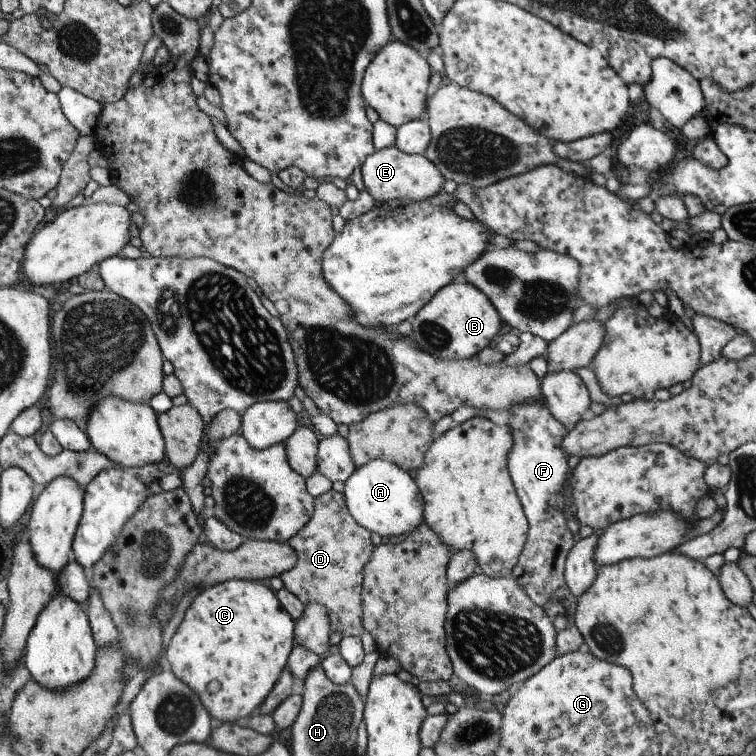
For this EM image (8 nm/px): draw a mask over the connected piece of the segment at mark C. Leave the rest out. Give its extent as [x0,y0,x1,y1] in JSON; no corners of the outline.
[166,580,295,723]

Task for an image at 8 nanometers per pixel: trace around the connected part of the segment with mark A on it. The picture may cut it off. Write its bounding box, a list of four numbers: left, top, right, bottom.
[344,458,424,536]

